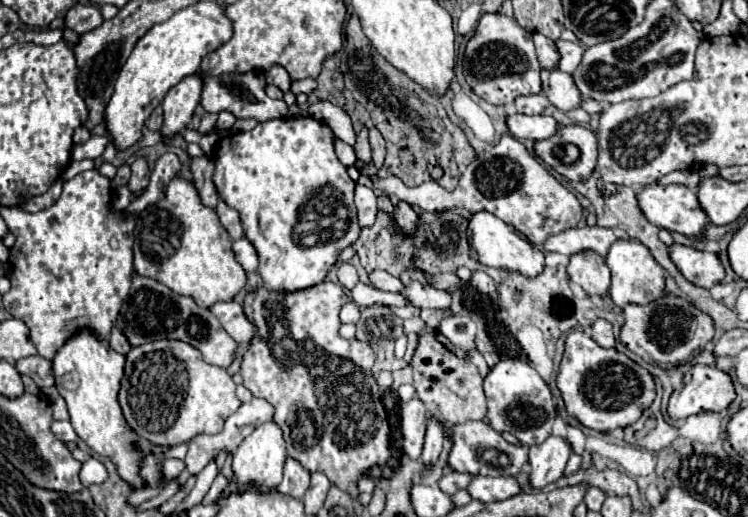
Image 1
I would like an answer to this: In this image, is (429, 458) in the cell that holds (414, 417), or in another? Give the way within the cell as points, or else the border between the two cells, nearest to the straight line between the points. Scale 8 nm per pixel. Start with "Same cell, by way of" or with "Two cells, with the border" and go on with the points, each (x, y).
Two cells, with the border (420, 460), (424, 445), (424, 438), (426, 435), (426, 430), (430, 419)

